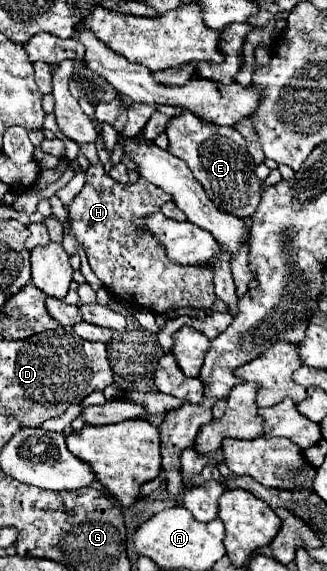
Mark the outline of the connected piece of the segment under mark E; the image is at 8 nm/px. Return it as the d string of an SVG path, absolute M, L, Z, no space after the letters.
M183 113L169 121L167 137L167 151L189 165L195 179L203 185L209 199L219 209L241 219L255 213L263 195L263 181L255 175L257 165L247 151L243 135L239 135L233 127L219 127L215 123L207 123L195 117L193 113Z

